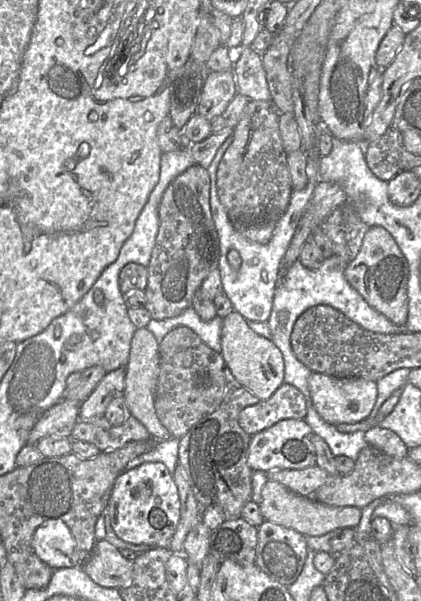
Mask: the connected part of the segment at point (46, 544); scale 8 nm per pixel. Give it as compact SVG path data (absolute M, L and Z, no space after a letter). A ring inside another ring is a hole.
M49 521L37 527L32 545L37 556L53 569L83 564L78 562L75 541L62 521Z

